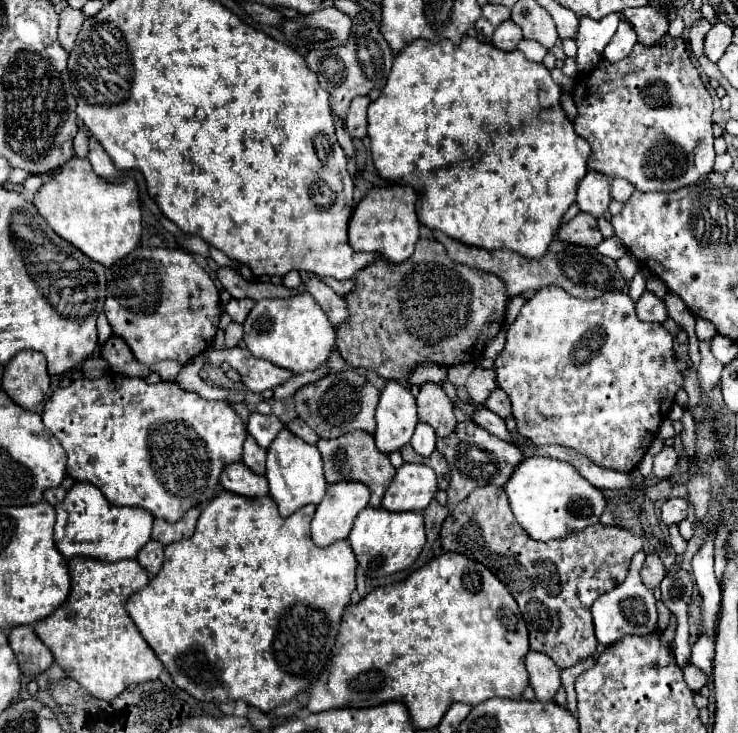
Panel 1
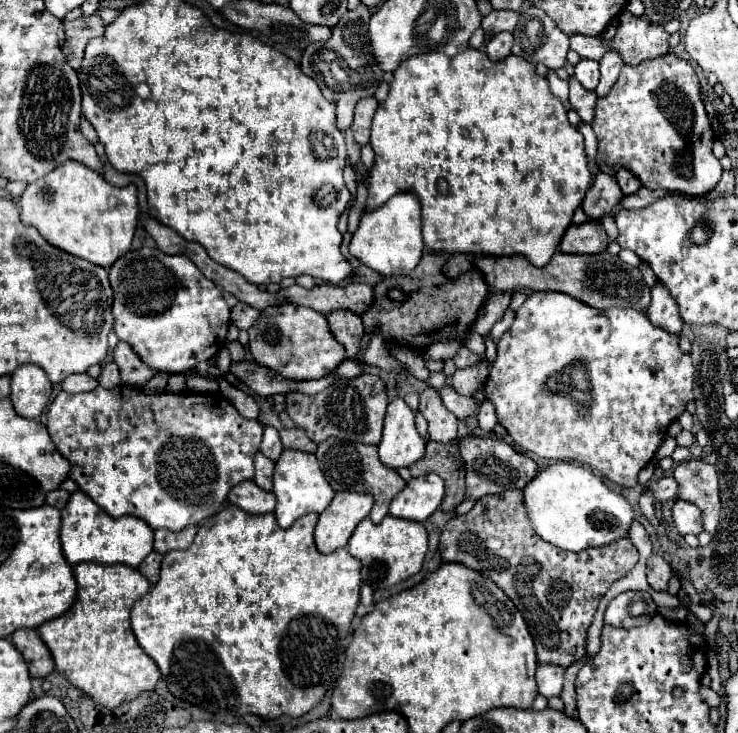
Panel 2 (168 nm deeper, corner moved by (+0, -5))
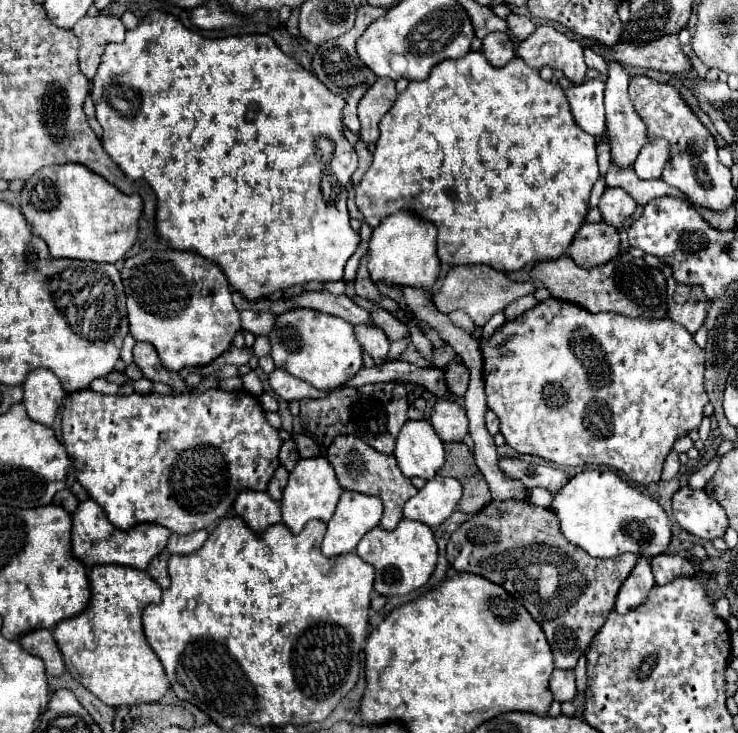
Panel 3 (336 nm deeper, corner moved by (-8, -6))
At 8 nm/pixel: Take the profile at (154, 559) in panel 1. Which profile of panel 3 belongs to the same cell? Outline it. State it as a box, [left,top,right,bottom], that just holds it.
[148,551,170,589]

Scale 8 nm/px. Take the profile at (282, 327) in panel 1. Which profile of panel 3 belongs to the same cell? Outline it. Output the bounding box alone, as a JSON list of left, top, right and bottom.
[268,307,362,391]

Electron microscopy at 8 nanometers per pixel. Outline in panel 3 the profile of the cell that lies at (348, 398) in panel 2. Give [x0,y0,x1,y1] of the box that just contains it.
[300,383,408,453]

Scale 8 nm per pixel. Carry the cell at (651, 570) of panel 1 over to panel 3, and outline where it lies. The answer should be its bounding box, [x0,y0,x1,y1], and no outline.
[650,555,696,585]

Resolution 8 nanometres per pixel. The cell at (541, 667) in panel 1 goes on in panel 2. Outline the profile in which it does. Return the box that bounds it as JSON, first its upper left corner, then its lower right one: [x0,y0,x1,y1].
[536,664,564,698]

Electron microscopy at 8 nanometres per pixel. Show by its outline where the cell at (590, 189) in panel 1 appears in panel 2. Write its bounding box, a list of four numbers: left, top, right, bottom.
[582,172,622,220]

